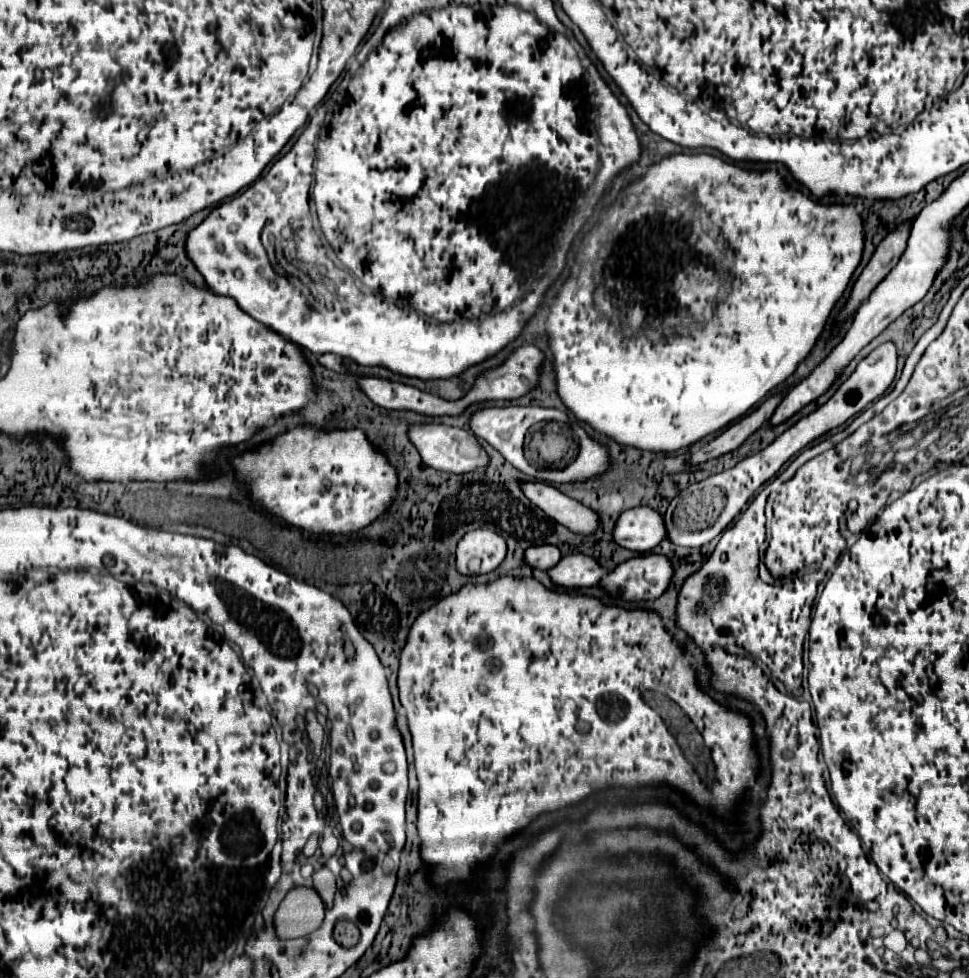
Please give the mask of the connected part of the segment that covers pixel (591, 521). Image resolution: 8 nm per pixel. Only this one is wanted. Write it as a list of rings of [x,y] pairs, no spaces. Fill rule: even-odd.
[[[526,481],[524,483],[524,495],[538,505],[550,519],[556,523],[562,523],[564,527],[570,527],[570,531],[578,535],[594,535],[600,527],[600,517],[596,511],[588,509],[586,505],[574,501],[572,497],[560,493],[556,487],[542,483],[542,481]]]

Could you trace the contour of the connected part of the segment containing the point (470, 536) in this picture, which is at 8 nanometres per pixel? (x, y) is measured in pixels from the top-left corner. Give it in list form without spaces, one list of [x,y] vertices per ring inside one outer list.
[[[474,529],[462,537],[456,549],[458,571],[470,577],[494,571],[506,557],[506,541],[490,529]]]

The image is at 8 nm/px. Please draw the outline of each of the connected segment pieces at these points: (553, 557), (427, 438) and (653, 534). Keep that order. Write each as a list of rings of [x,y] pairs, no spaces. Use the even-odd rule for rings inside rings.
[[[538,545],[538,547],[530,547],[526,551],[526,563],[532,569],[544,569],[548,571],[550,567],[554,567],[558,561],[562,559],[562,553],[558,547],[554,545]]]
[[[416,425],[410,429],[410,439],[418,447],[422,461],[428,467],[434,467],[438,471],[448,471],[456,475],[466,475],[470,471],[480,471],[486,469],[490,463],[488,453],[476,439],[476,435],[462,431],[458,427],[448,427],[448,425]]]
[[[634,507],[620,515],[614,541],[630,551],[648,553],[660,541],[666,539],[666,525],[662,523],[662,513],[652,507]]]

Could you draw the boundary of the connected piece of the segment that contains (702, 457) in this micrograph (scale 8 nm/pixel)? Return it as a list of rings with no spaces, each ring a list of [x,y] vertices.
[[[782,389],[780,393],[770,395],[756,411],[752,411],[750,415],[738,419],[724,433],[720,433],[716,439],[712,439],[708,445],[704,445],[702,449],[694,451],[690,455],[690,463],[698,465],[698,463],[704,463],[708,459],[716,459],[716,457],[720,457],[720,455],[724,455],[728,451],[738,449],[756,429],[760,429],[772,417],[772,413],[782,403],[782,399],[786,397],[786,393],[788,393],[788,389]]]

